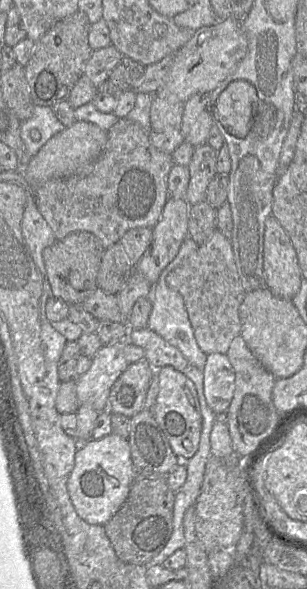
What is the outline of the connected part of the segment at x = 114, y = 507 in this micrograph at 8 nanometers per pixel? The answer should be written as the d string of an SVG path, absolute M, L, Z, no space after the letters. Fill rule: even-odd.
M111 433L80 442L67 490L78 516L89 524L103 526L123 505L135 479L128 439Z

